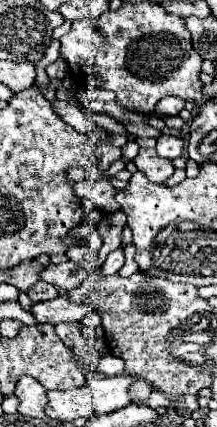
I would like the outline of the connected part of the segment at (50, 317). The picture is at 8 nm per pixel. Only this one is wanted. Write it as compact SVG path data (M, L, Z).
M56 297L50 301L40 301L32 305L32 315L40 323L58 325L64 321L82 321L88 315L90 307L84 303L72 303L68 297Z

